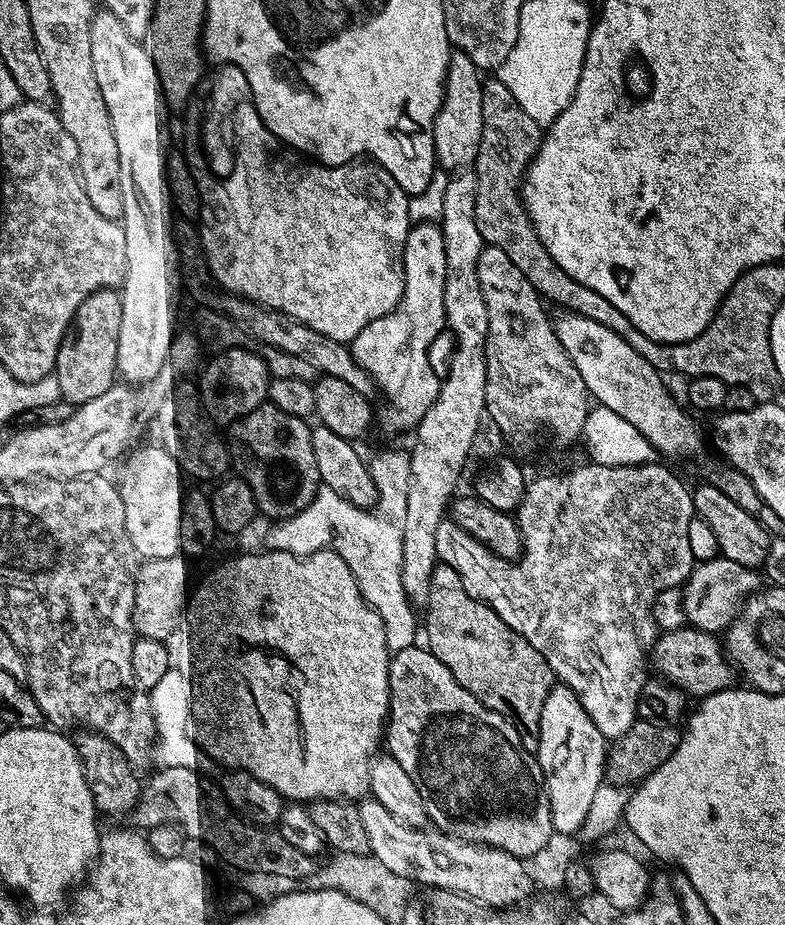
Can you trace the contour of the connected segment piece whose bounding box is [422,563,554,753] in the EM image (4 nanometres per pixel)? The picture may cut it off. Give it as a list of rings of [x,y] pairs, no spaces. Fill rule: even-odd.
[[[437,563],[430,578],[430,598],[423,612],[422,632],[424,628],[425,634],[428,635],[428,651],[434,654],[434,658],[438,658],[438,662],[442,662],[442,666],[446,666],[446,670],[450,670],[450,674],[454,674],[454,678],[458,678],[463,688],[470,690],[470,694],[478,698],[478,702],[510,721],[518,730],[524,749],[535,753],[540,741],[542,706],[546,706],[546,698],[554,687],[554,677],[546,658],[542,658],[542,654],[538,654],[538,650],[534,650],[534,646],[530,646],[530,642],[526,642],[522,634],[510,630],[510,626],[506,626],[506,622],[502,622],[502,618],[494,614],[491,606],[470,598],[454,566]]]

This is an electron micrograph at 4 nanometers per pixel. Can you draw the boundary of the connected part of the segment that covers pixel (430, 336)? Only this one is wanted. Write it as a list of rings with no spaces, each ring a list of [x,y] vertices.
[[[439,223],[416,224],[408,229],[404,247],[404,289],[398,306],[390,314],[370,322],[350,342],[352,356],[372,375],[373,385],[384,391],[388,399],[389,412],[384,420],[388,424],[401,424],[408,430],[415,429],[420,419],[434,406],[438,398],[441,377],[432,369],[432,360],[428,357],[428,347],[445,331],[444,295],[446,294],[446,242]]]

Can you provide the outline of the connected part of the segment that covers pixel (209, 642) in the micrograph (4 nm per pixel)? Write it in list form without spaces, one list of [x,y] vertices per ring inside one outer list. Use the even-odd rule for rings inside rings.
[[[264,550],[261,556],[240,556],[237,560],[232,560],[229,564],[224,564],[200,589],[196,594],[191,595],[190,601],[187,603],[186,611],[182,616],[182,632],[188,635],[188,640],[184,640],[180,644],[180,656],[178,652],[178,667],[184,673],[190,673],[194,681],[194,703],[191,705],[191,721],[190,732],[198,743],[201,751],[209,761],[217,760],[220,764],[225,764],[223,767],[228,770],[239,770],[249,772],[254,778],[258,778],[263,784],[271,786],[278,795],[285,801],[304,800],[303,802],[311,802],[314,800],[347,800],[349,802],[359,801],[361,798],[369,795],[368,779],[370,778],[370,766],[372,760],[381,751],[382,741],[386,736],[386,721],[388,718],[388,661],[390,659],[390,641],[386,638],[386,630],[384,629],[384,617],[375,607],[364,601],[364,596],[360,593],[361,583],[357,581],[352,571],[346,562],[340,557],[337,552],[331,550],[321,550],[312,552],[309,556],[295,556],[293,552],[274,552]]]

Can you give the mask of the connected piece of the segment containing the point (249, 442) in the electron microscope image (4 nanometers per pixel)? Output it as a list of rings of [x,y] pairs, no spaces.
[[[263,403],[252,412],[247,412],[231,425],[226,435],[226,447],[231,467],[236,468],[235,475],[247,482],[254,494],[256,511],[262,517],[269,516],[269,521],[285,520],[298,514],[316,496],[320,475],[314,462],[312,446],[312,428],[302,416],[291,416],[278,410],[273,404]]]

